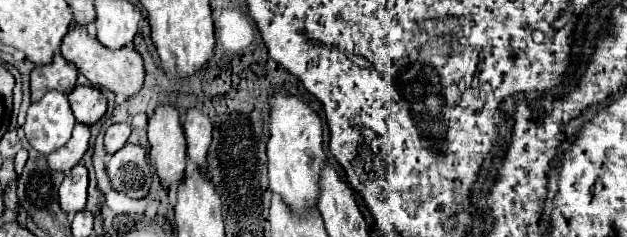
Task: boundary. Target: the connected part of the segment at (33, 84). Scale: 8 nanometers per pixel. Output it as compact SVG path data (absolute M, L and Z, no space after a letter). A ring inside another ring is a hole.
M58 52L52 60L52 64L46 66L36 66L30 74L30 92L32 92L32 102L40 100L48 90L58 90L62 94L68 94L76 86L78 70L72 66L72 62L64 60L62 54Z

